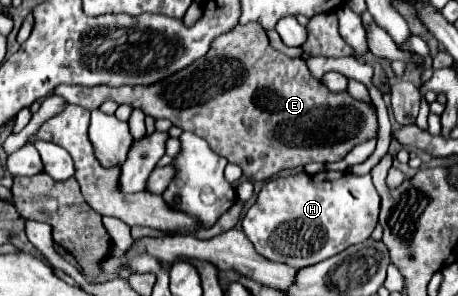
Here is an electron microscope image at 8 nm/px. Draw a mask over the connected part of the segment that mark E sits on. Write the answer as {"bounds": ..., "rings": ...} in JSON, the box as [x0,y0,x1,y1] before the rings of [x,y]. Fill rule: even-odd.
{"bounds":[56,22,378,182],"rings":[[[254,22],[244,24],[244,26],[240,24],[240,26],[236,26],[230,34],[222,34],[220,38],[216,38],[216,40],[212,42],[210,52],[208,52],[204,58],[196,60],[196,62],[194,62],[192,66],[188,66],[186,70],[182,70],[182,72],[178,72],[178,74],[174,74],[174,76],[170,76],[170,78],[158,82],[158,84],[152,84],[152,86],[118,86],[118,88],[110,88],[110,86],[82,88],[82,86],[66,86],[66,84],[64,84],[64,86],[58,86],[56,94],[62,96],[62,98],[66,98],[70,104],[78,104],[78,106],[88,108],[88,110],[98,108],[98,106],[100,106],[102,102],[106,102],[106,100],[114,100],[116,104],[130,104],[132,108],[140,108],[140,110],[144,110],[148,116],[152,116],[152,118],[156,118],[156,120],[158,120],[158,118],[166,118],[166,120],[170,120],[174,126],[180,126],[182,130],[188,130],[188,132],[198,134],[200,138],[204,138],[216,154],[224,156],[230,164],[238,164],[238,166],[244,170],[244,176],[246,176],[248,180],[252,180],[252,182],[254,182],[254,180],[268,180],[270,176],[274,176],[274,174],[278,174],[278,172],[282,172],[282,170],[296,170],[296,168],[300,168],[300,166],[304,166],[304,164],[308,164],[308,162],[322,162],[322,164],[338,162],[338,160],[342,160],[354,146],[358,146],[358,144],[362,144],[362,142],[366,142],[366,140],[378,138],[378,116],[376,116],[376,108],[374,108],[372,104],[362,102],[362,100],[356,100],[356,98],[352,98],[348,92],[332,92],[332,90],[328,90],[320,80],[316,80],[316,78],[310,74],[310,70],[308,70],[308,66],[306,66],[304,60],[300,60],[300,58],[288,58],[288,56],[284,56],[282,52],[274,50],[274,48],[268,44],[268,36],[266,36],[264,28],[258,26],[258,24],[254,24]]]}

